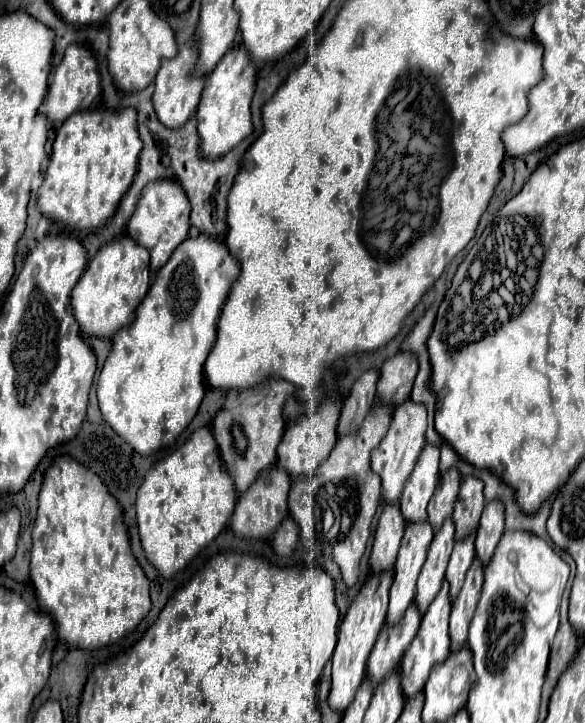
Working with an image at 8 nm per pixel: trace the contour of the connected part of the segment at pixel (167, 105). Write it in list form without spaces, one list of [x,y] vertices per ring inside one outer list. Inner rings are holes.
[[[184,43],[184,45],[180,45],[176,59],[164,61],[160,65],[160,71],[154,79],[154,87],[156,87],[154,95],[152,95],[154,111],[156,111],[158,121],[170,129],[182,127],[194,115],[194,111],[198,107],[198,99],[204,89],[204,79],[188,79],[188,63],[192,63],[192,51],[188,51],[188,43]]]

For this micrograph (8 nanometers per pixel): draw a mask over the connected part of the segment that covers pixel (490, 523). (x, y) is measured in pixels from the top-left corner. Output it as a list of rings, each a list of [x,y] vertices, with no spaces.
[[[494,499],[486,503],[476,531],[476,557],[484,567],[492,559],[502,533],[504,533],[504,505],[498,499]]]

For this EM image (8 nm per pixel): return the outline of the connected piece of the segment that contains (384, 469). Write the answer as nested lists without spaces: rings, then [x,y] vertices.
[[[408,399],[406,403],[402,403],[400,407],[394,409],[390,431],[382,439],[380,447],[376,451],[372,451],[372,465],[370,465],[372,471],[382,477],[382,501],[384,503],[400,501],[404,483],[410,477],[410,473],[418,461],[418,455],[426,443],[426,425],[428,425],[428,419],[426,419],[424,405]]]

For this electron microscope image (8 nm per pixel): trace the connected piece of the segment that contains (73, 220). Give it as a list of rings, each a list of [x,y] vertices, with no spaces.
[[[134,109],[80,111],[76,115],[70,115],[60,125],[56,141],[52,145],[50,165],[46,169],[46,177],[44,177],[42,187],[38,191],[40,213],[44,217],[48,217],[52,223],[62,223],[62,225],[78,229],[78,231],[94,231],[94,229],[104,227],[114,217],[114,213],[120,205],[120,199],[124,197],[124,193],[132,185],[140,149],[142,149],[142,141],[138,137]]]

